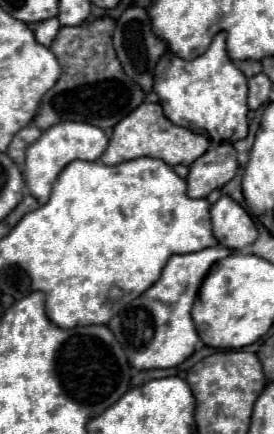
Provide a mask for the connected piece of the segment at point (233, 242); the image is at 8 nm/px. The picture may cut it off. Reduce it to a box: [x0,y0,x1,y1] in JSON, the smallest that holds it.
[211,196,257,250]

